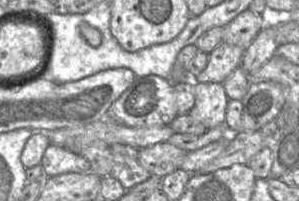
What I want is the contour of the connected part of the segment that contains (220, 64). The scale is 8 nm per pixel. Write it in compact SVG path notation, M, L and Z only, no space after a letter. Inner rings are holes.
M222 42L209 54L207 67L197 76L199 83L223 83L241 66L245 48Z

